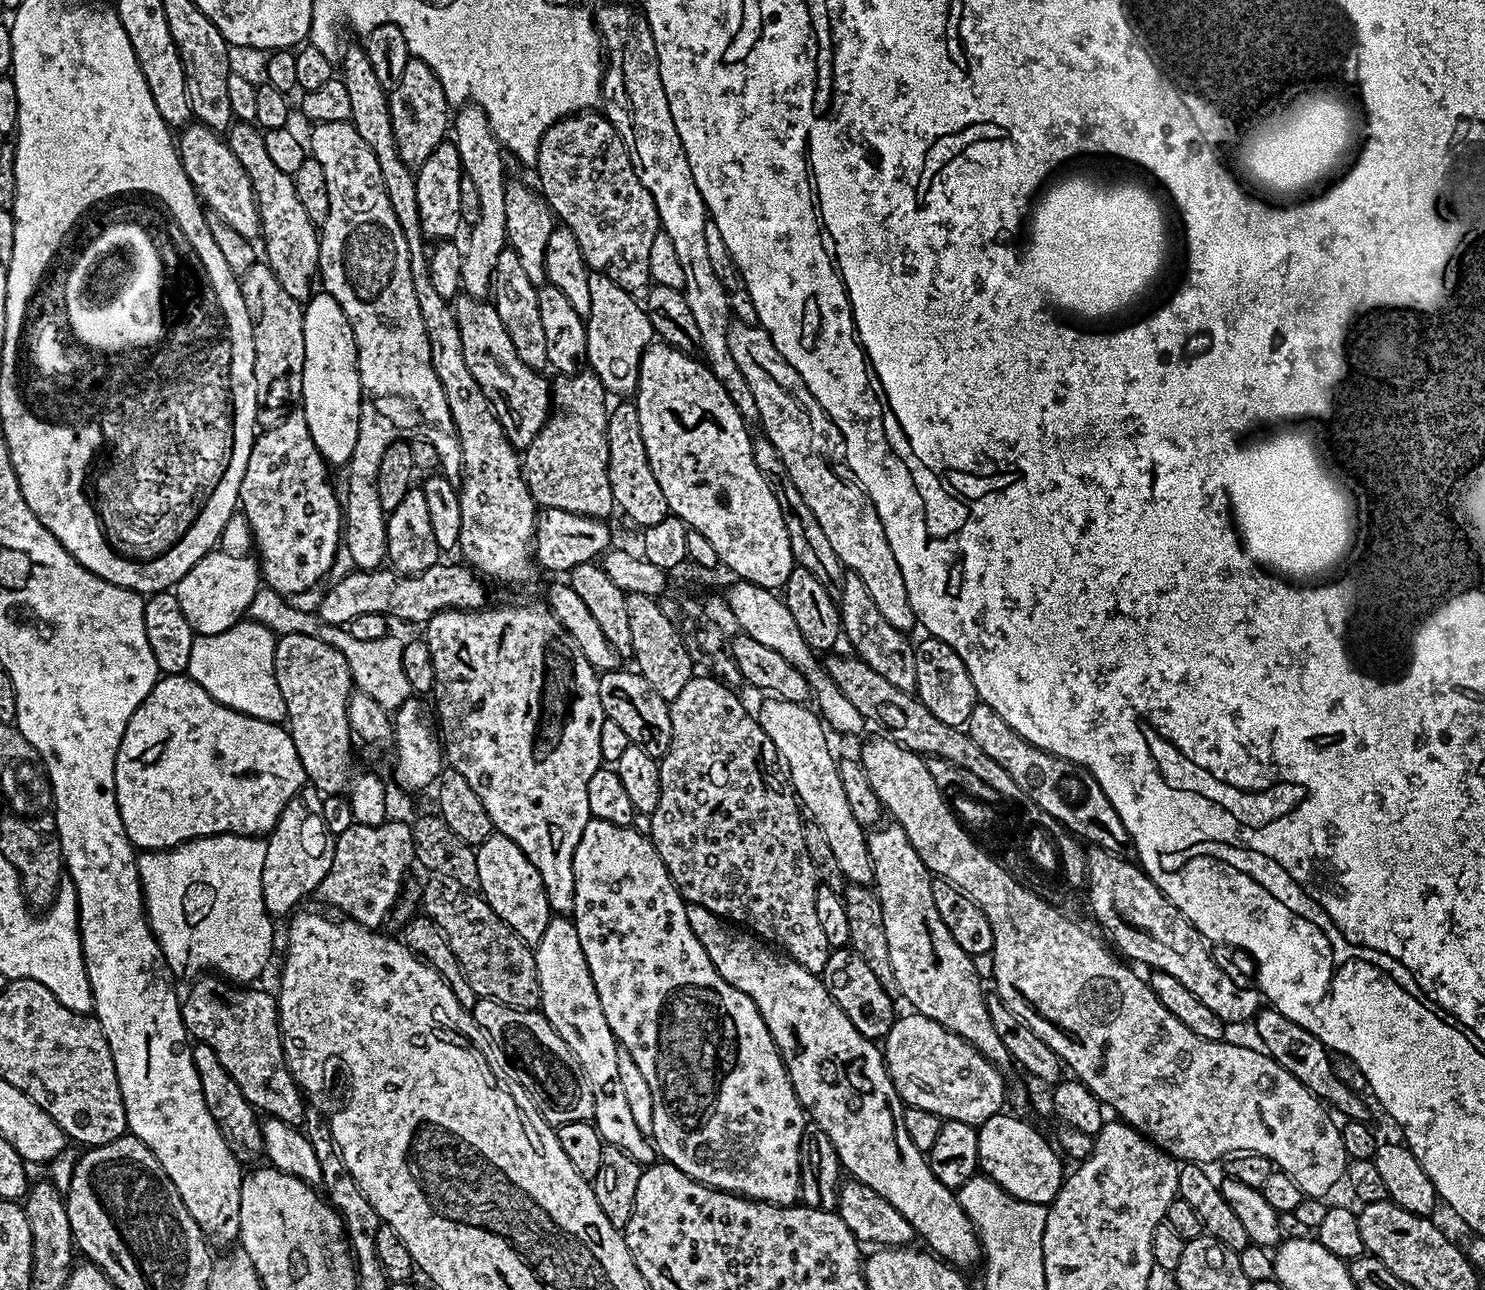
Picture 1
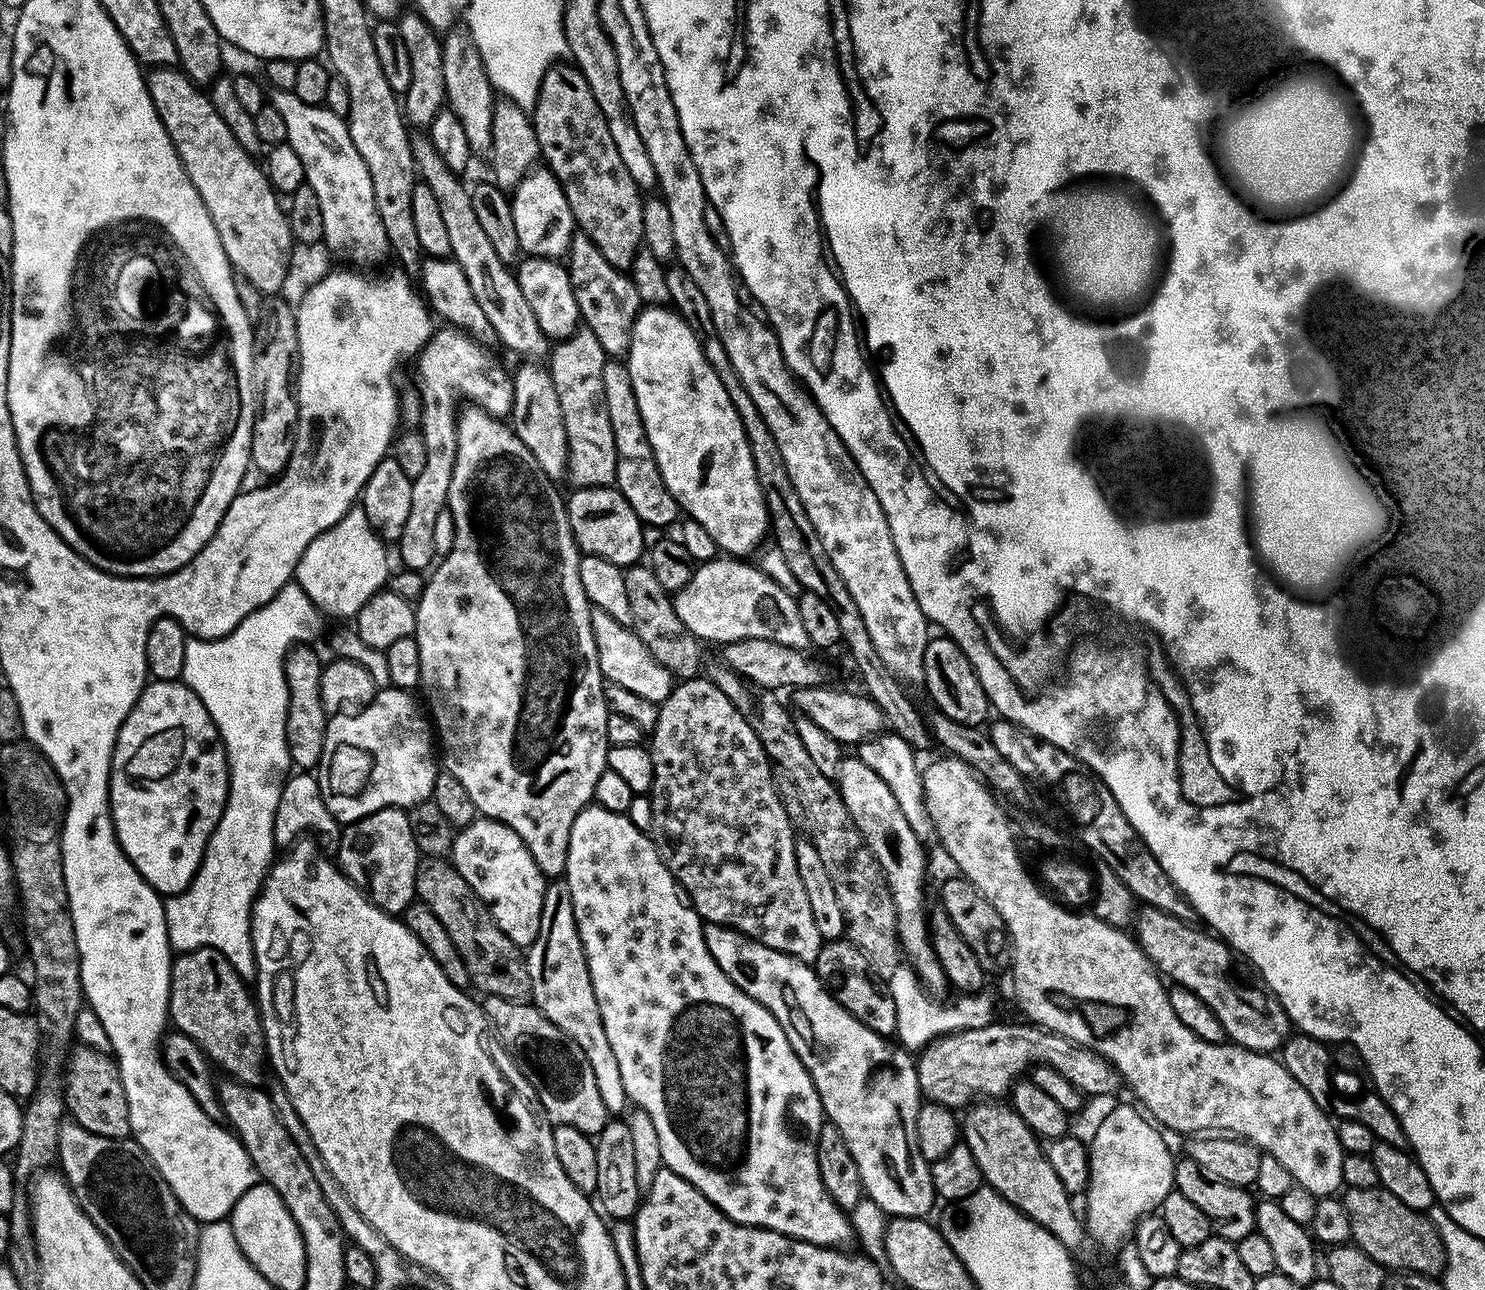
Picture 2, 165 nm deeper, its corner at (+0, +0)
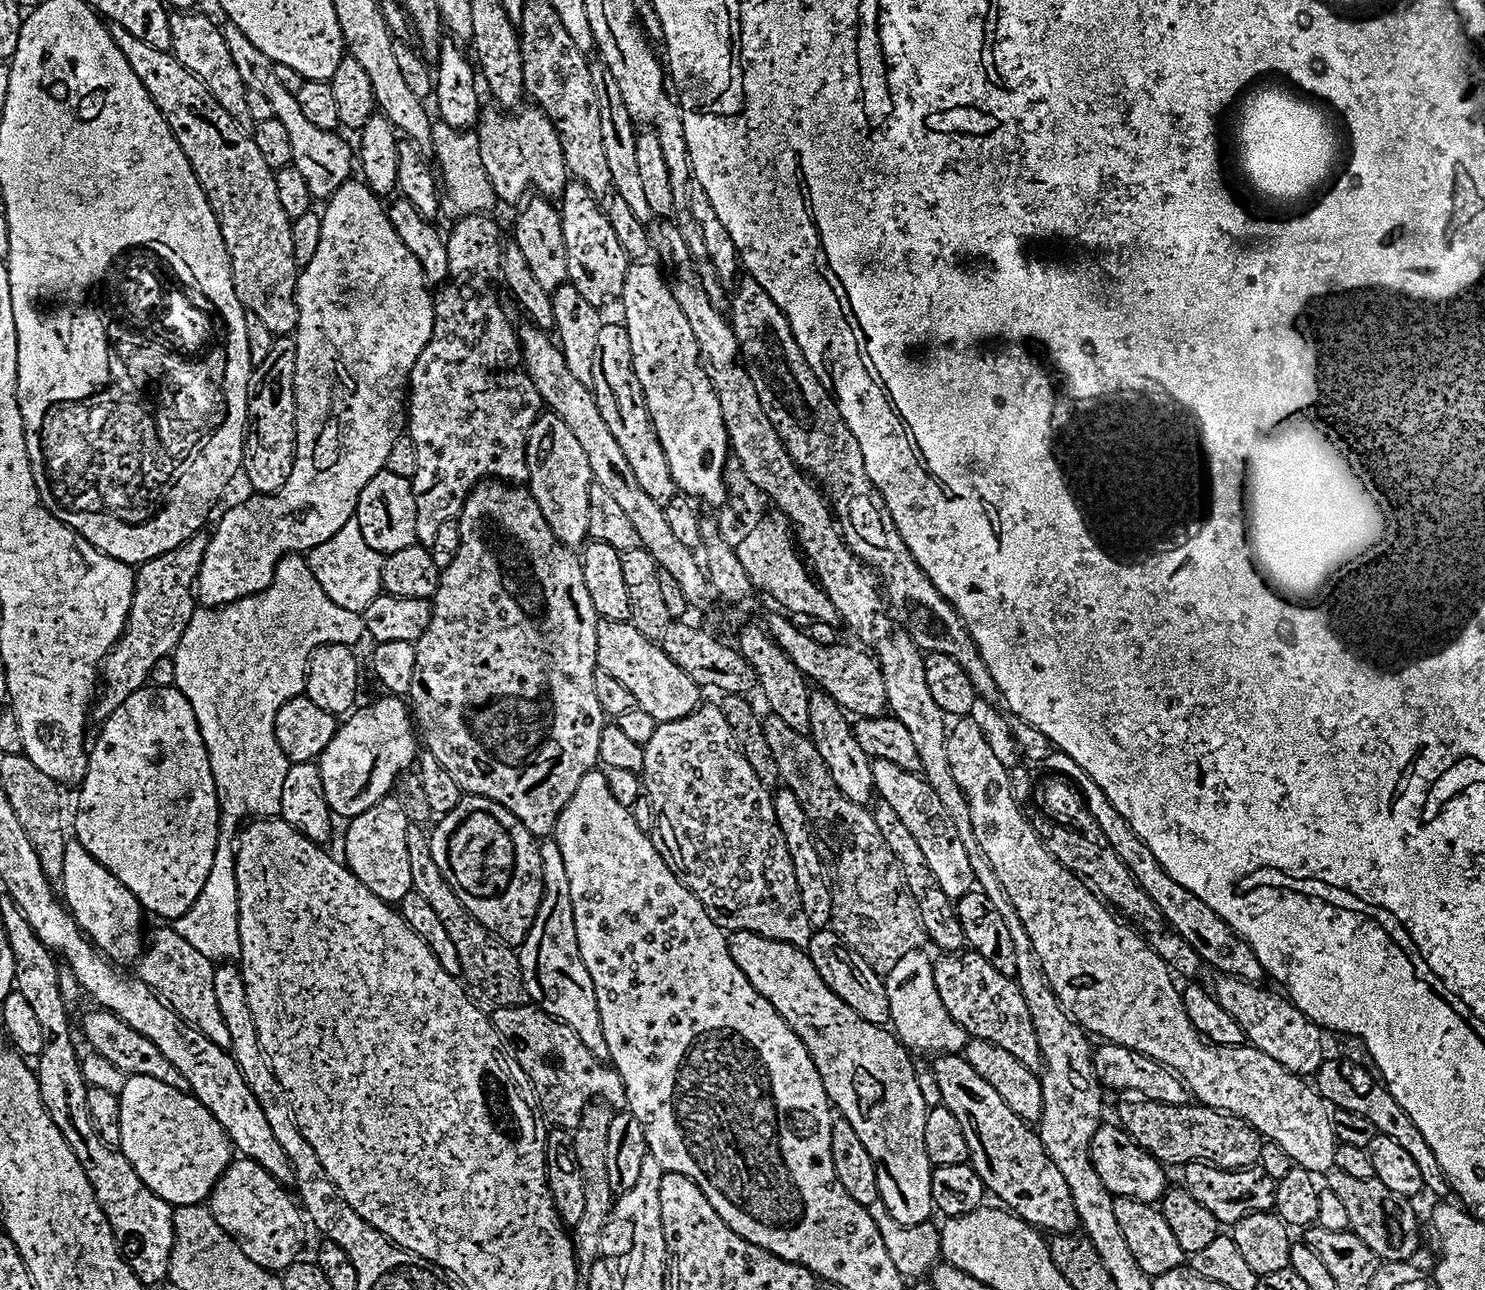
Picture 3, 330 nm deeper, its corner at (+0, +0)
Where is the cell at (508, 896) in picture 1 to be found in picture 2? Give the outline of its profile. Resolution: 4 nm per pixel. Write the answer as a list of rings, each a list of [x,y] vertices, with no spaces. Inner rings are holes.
[[[487,818],[471,820],[466,827],[459,829],[452,838],[452,851],[450,853],[452,864],[466,878],[468,885],[474,890],[474,894],[488,908],[488,912],[494,918],[494,922],[522,950],[532,947],[532,943],[538,938],[538,930],[542,922],[542,902],[544,901],[544,889],[546,877],[542,870],[534,862],[530,850],[518,838],[514,830],[510,830],[502,822]]]

